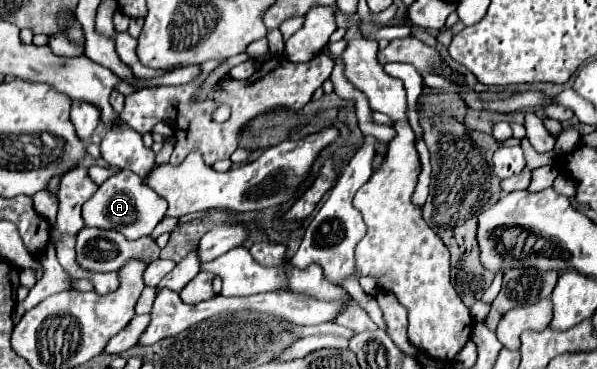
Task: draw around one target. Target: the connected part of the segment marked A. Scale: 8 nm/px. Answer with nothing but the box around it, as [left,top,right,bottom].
[82,171,166,239]

